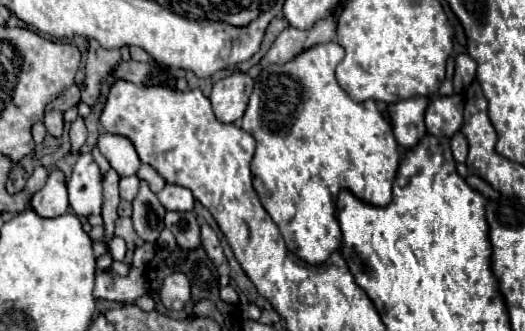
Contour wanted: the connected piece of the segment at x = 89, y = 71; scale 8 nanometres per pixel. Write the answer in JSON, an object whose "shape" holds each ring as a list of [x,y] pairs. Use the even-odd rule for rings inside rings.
{"shape":[[[90,39],[88,47],[88,63],[86,63],[86,79],[84,79],[84,91],[82,91],[82,101],[88,105],[94,105],[98,101],[98,89],[100,81],[104,75],[112,71],[112,67],[128,59],[128,47],[120,49],[104,49],[96,39]]]}

